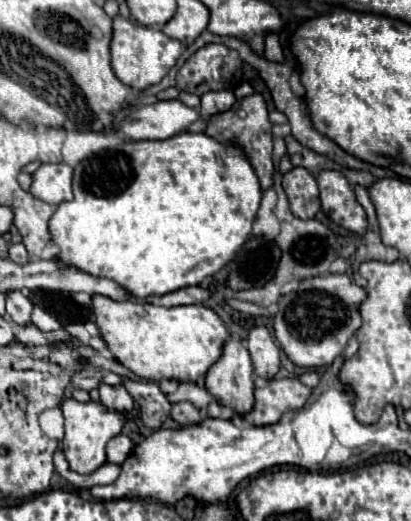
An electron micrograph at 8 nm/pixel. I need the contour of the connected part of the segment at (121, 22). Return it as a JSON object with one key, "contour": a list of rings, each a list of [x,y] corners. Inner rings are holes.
{"contour":[[[123,16],[113,18],[113,38],[111,38],[111,66],[115,76],[133,90],[145,90],[159,84],[161,78],[177,64],[181,56],[181,42],[171,40],[157,28],[147,28],[129,22]]]}

